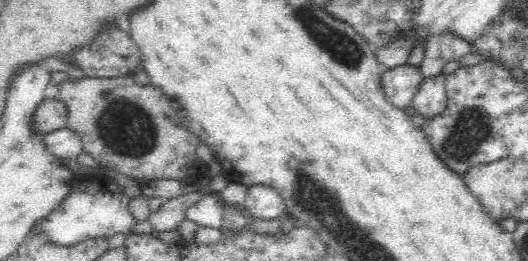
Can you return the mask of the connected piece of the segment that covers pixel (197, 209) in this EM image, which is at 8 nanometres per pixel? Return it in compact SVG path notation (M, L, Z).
M205 193L197 203L189 205L185 209L185 219L197 223L199 227L213 227L223 229L223 207L225 201L221 201L215 193Z

